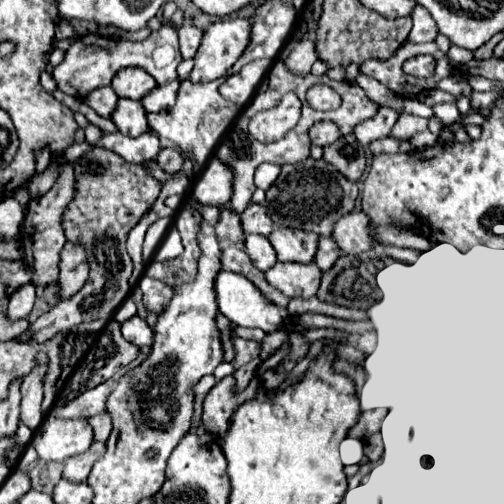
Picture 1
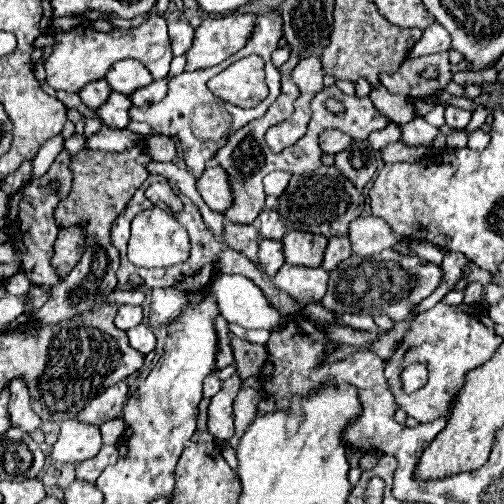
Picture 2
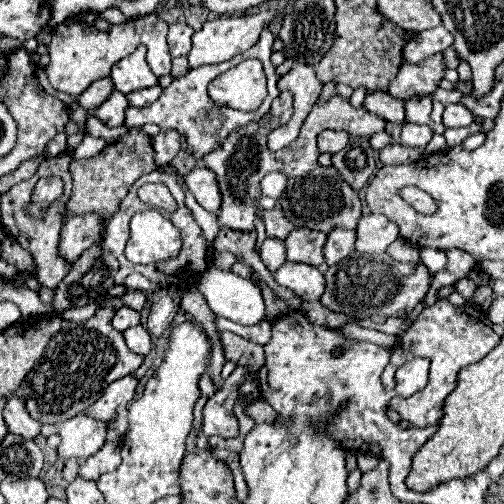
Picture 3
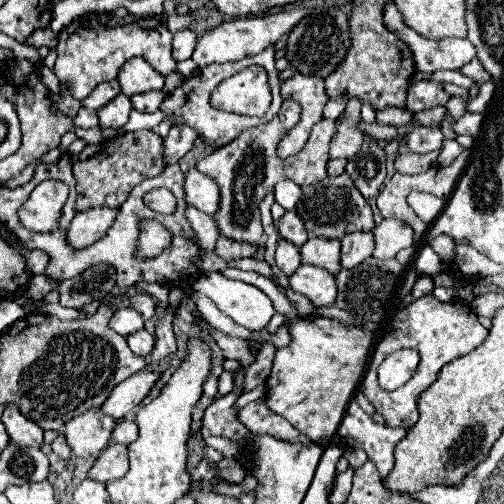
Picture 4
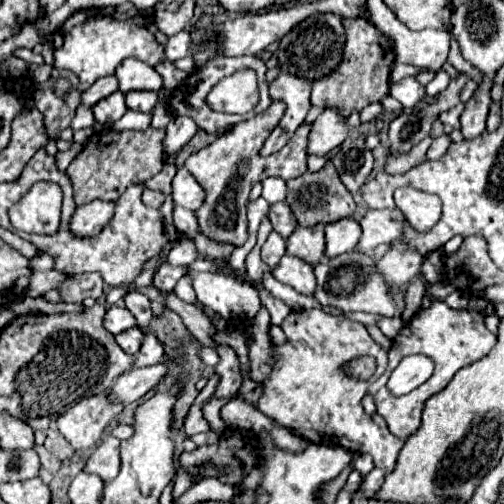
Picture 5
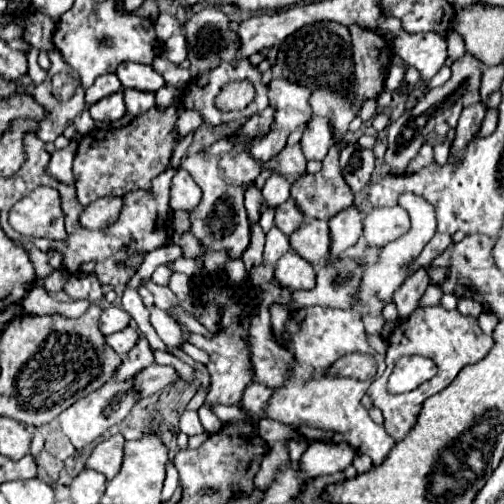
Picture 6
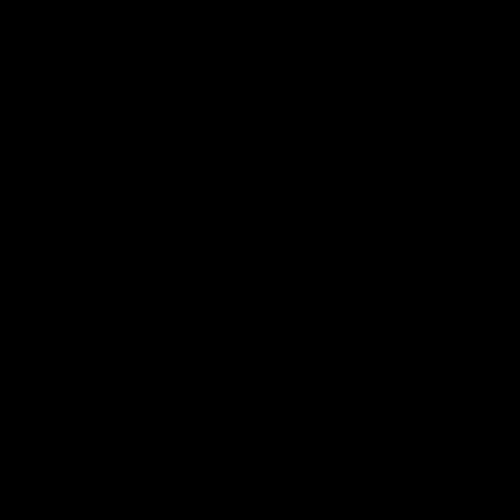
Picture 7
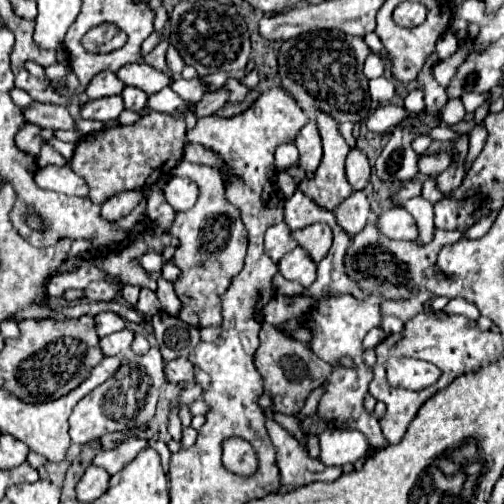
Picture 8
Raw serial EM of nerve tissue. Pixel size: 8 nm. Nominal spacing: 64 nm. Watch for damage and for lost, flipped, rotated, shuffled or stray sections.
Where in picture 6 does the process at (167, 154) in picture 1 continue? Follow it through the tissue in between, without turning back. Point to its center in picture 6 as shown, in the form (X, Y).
(187, 123)

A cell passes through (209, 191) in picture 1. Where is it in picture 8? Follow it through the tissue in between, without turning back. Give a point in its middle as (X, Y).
(181, 194)

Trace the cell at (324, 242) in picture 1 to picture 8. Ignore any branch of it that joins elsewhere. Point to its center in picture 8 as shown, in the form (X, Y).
(352, 215)

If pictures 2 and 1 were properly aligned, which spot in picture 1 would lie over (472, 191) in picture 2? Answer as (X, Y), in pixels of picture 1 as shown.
(465, 186)

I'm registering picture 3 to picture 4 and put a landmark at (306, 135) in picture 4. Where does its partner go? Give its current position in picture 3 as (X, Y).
(294, 129)

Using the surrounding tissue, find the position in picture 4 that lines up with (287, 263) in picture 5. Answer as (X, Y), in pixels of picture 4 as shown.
(302, 270)

